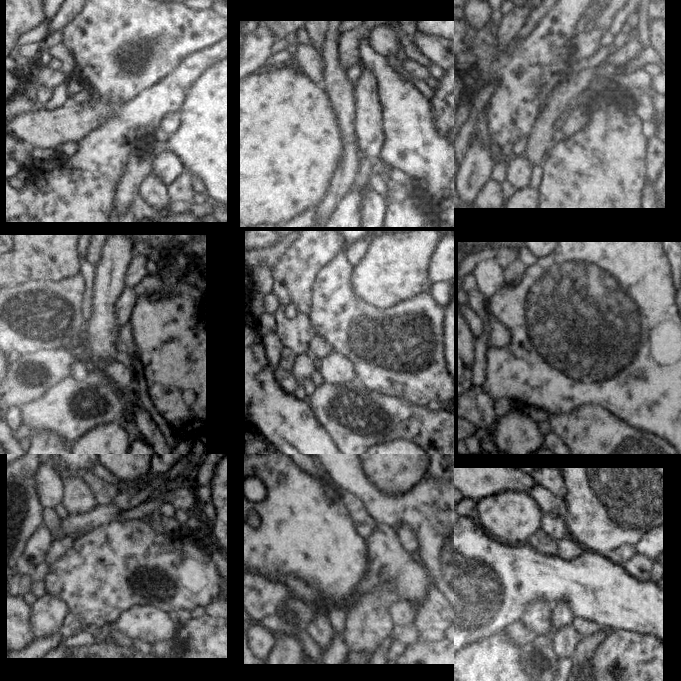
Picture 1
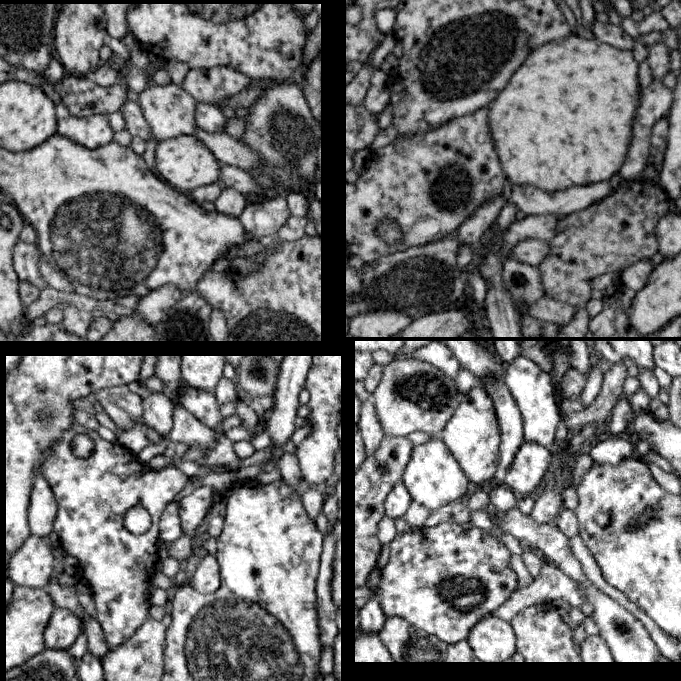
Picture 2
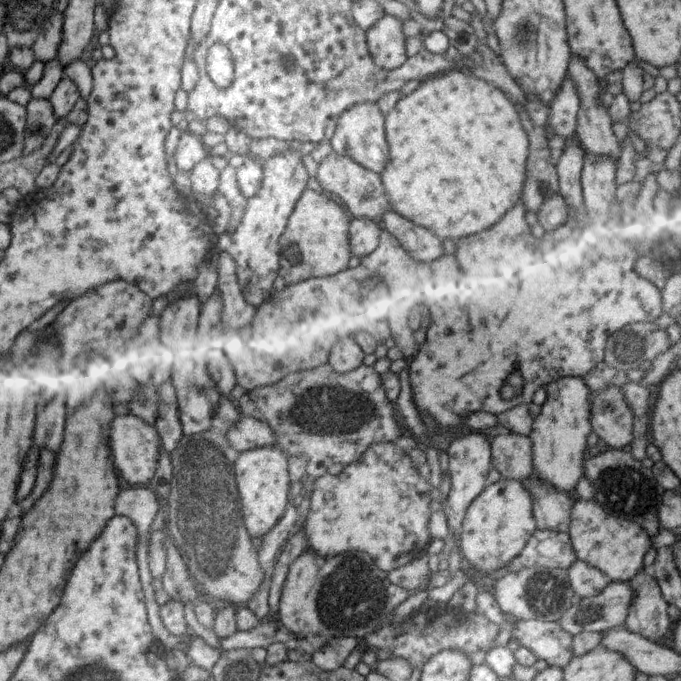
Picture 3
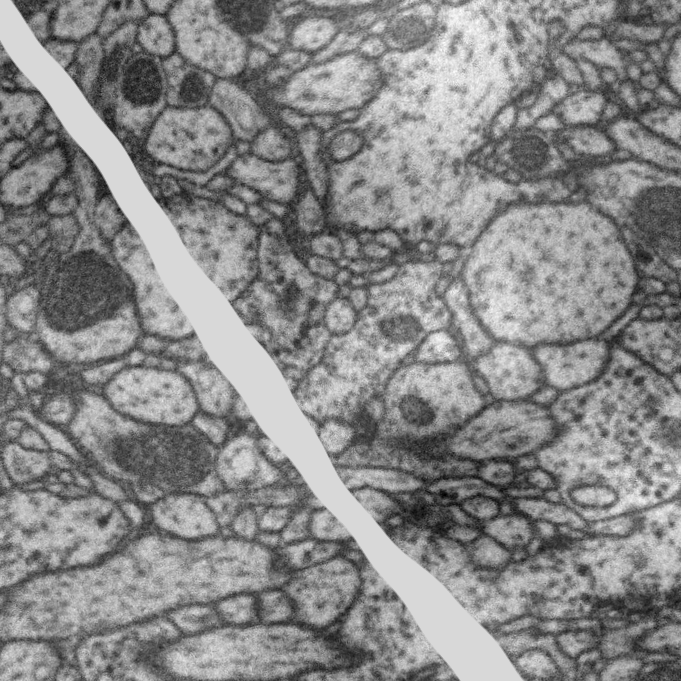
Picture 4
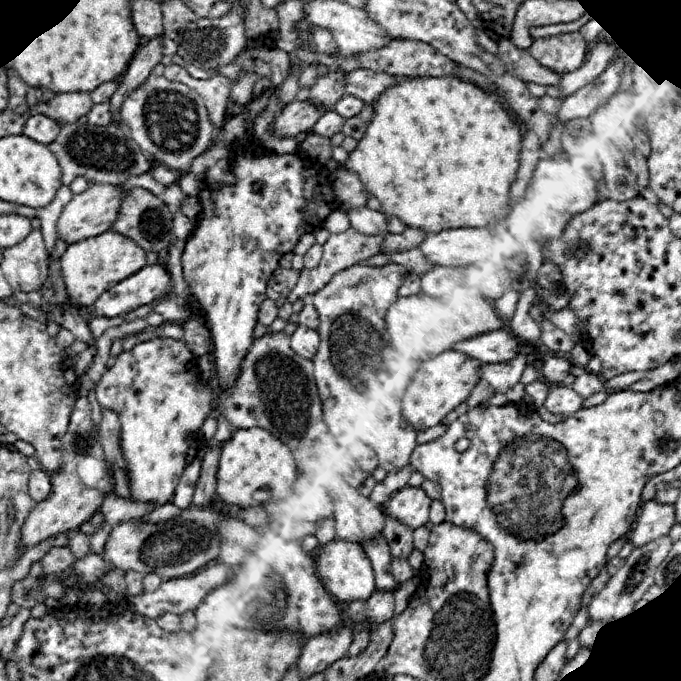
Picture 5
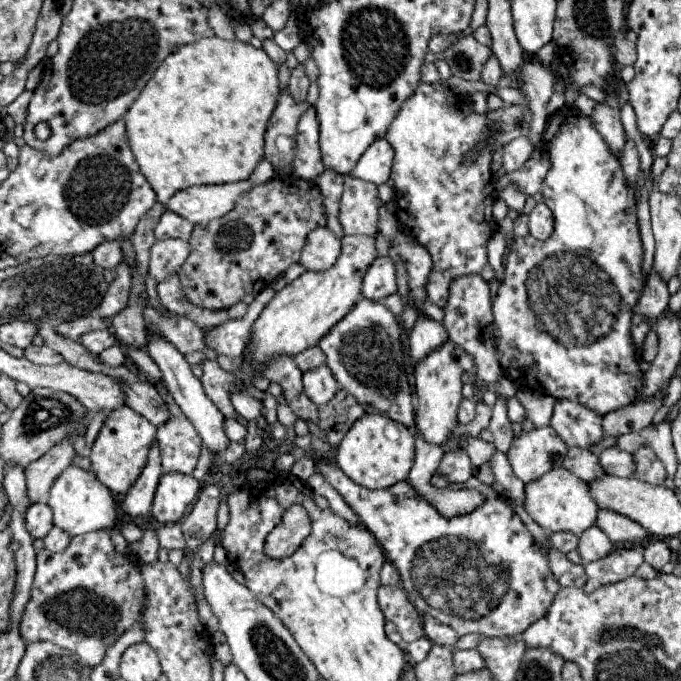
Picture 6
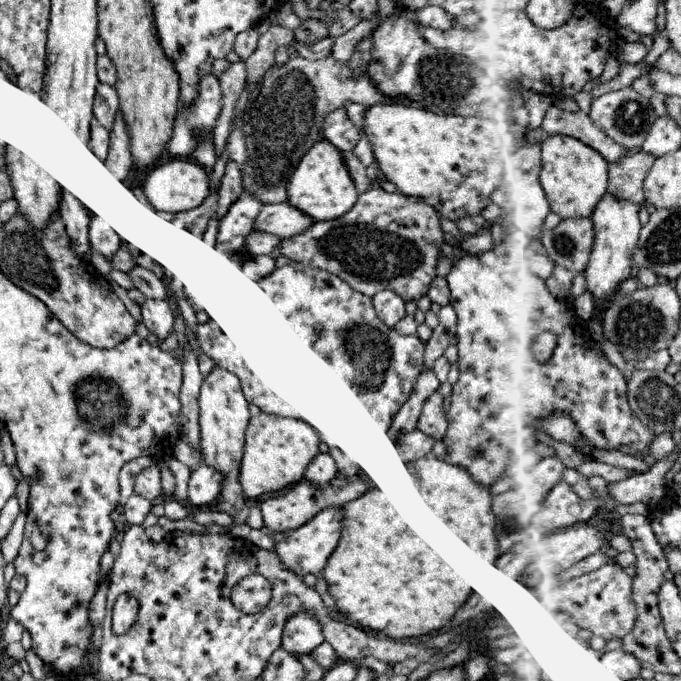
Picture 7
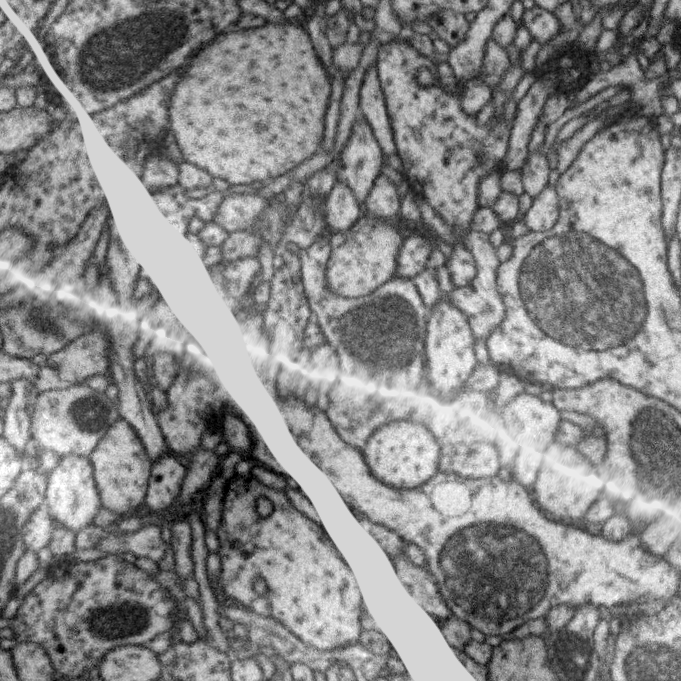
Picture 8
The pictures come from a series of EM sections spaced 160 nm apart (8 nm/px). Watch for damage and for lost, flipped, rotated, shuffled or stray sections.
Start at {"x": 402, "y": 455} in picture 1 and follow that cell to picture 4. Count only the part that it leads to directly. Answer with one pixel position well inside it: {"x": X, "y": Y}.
{"x": 150, "y": 395}

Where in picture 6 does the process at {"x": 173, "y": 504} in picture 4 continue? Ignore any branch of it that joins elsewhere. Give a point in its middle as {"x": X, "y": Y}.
{"x": 559, "y": 502}

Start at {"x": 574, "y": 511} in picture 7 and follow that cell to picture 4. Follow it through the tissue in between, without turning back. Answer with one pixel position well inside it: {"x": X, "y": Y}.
{"x": 584, "y": 109}

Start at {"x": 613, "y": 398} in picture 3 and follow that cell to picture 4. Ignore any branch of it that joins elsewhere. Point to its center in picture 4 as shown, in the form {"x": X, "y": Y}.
{"x": 310, "y": 34}

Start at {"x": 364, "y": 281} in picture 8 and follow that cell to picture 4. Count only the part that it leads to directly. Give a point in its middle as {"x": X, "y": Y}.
{"x": 424, "y": 401}

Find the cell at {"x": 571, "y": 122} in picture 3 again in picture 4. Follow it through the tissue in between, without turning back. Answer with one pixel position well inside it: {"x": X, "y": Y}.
{"x": 438, "y": 107}

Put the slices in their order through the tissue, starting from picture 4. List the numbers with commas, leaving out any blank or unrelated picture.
4, 3, 7, 5, 1, 8, 2, 6

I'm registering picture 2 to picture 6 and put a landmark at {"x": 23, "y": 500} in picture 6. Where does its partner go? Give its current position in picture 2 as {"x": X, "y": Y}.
{"x": 377, "y": 481}

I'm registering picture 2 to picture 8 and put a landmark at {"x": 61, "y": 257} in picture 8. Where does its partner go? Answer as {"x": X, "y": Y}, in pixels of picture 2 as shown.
{"x": 431, "y": 245}

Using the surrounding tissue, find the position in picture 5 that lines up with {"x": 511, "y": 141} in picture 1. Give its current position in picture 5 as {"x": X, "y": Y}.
{"x": 605, "y": 349}

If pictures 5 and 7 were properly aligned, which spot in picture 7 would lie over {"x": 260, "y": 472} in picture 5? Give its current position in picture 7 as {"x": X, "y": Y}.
{"x": 309, "y": 192}

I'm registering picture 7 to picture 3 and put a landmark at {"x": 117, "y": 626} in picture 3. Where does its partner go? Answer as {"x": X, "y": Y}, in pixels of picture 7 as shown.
{"x": 207, "y": 19}

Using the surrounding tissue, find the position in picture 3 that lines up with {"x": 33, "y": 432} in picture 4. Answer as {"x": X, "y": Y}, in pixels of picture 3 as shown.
{"x": 205, "y": 614}

